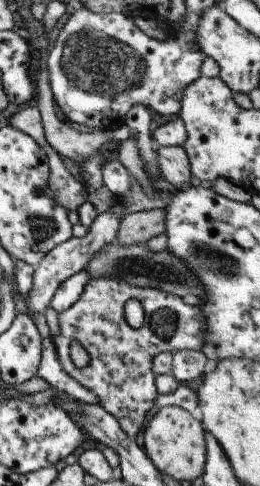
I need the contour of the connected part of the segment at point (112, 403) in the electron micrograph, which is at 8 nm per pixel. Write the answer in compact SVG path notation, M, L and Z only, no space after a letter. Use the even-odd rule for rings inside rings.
M91 279L79 300L59 314L61 331L53 337L57 356L65 373L83 387L97 393L99 405L113 415L123 433L131 439L140 437L143 421L155 406L156 376L152 371L153 359L162 352L186 350L202 351L207 333L207 319L198 306L188 305L178 296L155 287L137 287L121 279ZM136 299L143 307L145 321L136 329L125 319L125 304ZM77 341L89 354L89 364L77 369L70 359L70 343Z

